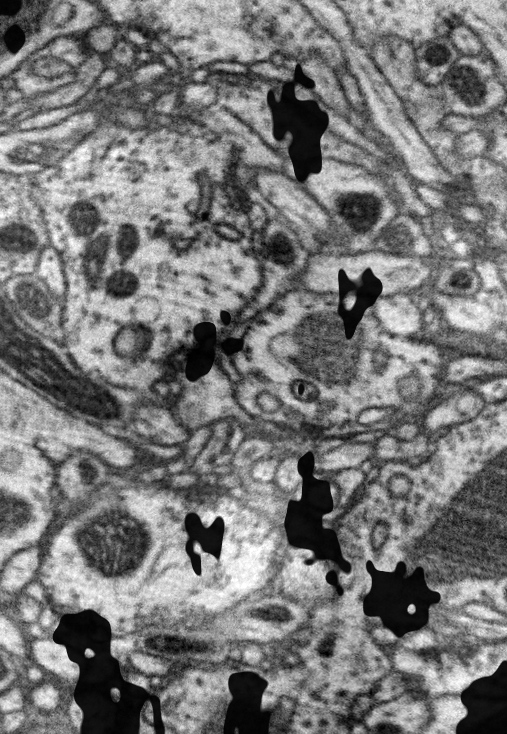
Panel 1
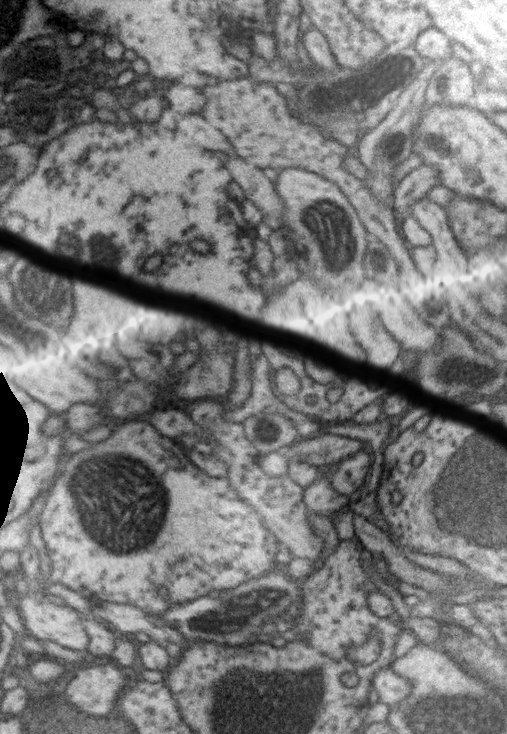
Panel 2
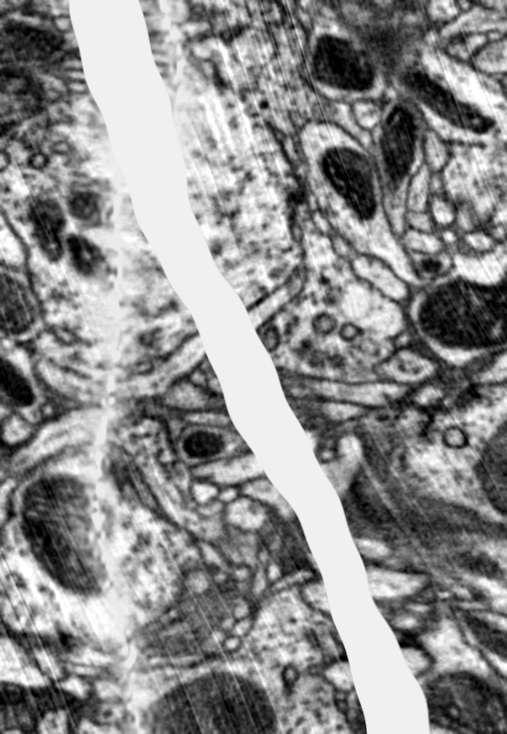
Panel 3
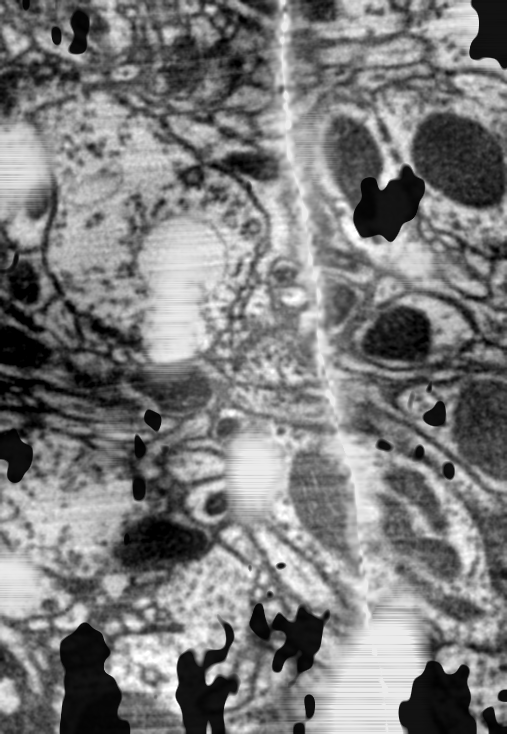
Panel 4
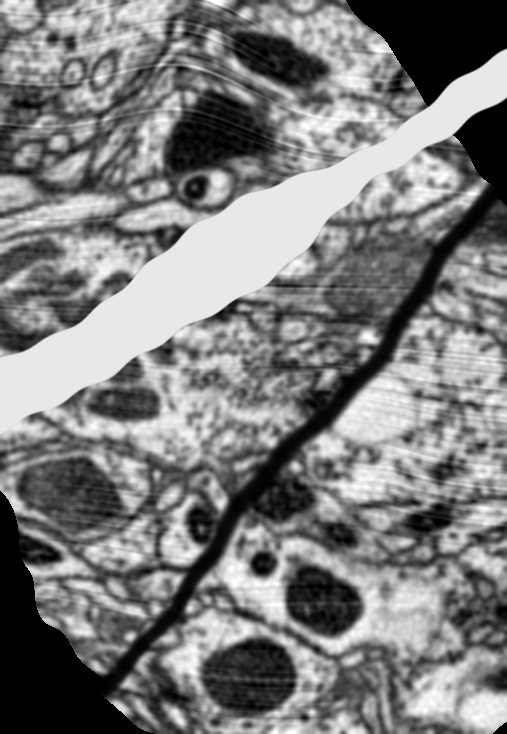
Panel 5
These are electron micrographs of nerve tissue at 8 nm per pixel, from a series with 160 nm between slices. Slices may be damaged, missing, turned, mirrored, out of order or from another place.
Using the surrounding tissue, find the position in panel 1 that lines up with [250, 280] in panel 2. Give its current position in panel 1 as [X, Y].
[254, 256]

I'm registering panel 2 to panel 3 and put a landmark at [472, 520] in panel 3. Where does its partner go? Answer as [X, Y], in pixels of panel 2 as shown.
[425, 526]

